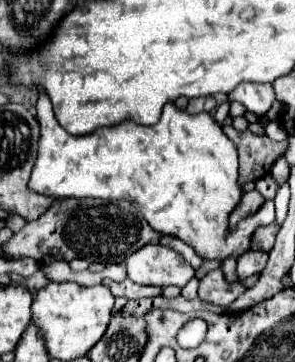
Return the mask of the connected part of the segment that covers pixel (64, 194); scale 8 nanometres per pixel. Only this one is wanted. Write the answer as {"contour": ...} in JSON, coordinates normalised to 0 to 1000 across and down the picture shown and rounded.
{"contour":[[[153,257],[132,262],[125,279],[125,334],[139,345],[132,373],[132,412],[125,445],[105,472],[98,517],[119,533],[180,544],[180,550],[227,550],[227,544],[336,544],[336,550],[431,550],[471,561],[471,583],[498,605],[498,616],[553,649],[600,655],[627,666],[681,715],[736,715],[763,721],[769,710],[810,710],[851,688],[851,649],[871,627],[912,622],[932,605],[925,552],[902,552],[864,594],[844,605],[810,610],[803,633],[776,638],[776,594],[817,555],[817,506],[810,506],[810,450],[803,450],[803,412],[756,367],[749,345],[722,334],[708,312],[641,318],[634,307],[600,301],[586,285],[566,285],[539,340],[512,351],[464,345],[451,334],[424,334],[417,345],[342,356],[288,378],[234,373],[186,329],[173,279]]]}

